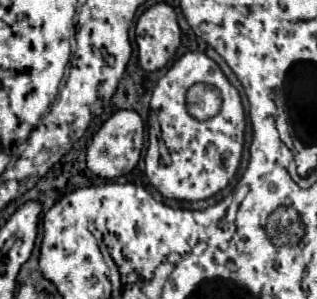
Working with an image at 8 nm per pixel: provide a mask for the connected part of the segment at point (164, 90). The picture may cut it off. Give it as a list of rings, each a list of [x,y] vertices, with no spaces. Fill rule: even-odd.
[[[186,53],[181,58],[179,58],[178,61],[176,61],[172,65],[172,67],[168,69],[168,71],[166,71],[166,74],[163,77],[160,77],[160,81],[156,83],[156,87],[154,87],[152,93],[152,97],[150,101],[150,115],[148,115],[148,151],[146,151],[146,157],[144,157],[144,171],[146,171],[146,177],[148,177],[148,179],[150,179],[150,183],[152,183],[152,185],[154,185],[156,189],[158,189],[158,193],[160,193],[162,197],[166,197],[166,199],[178,199],[178,201],[202,201],[202,199],[208,199],[208,197],[212,197],[212,195],[216,195],[218,191],[222,191],[222,189],[226,189],[226,187],[230,185],[230,181],[232,181],[232,179],[236,177],[236,173],[238,173],[238,167],[240,167],[240,159],[242,159],[242,149],[244,149],[244,129],[246,129],[246,117],[244,117],[244,107],[242,107],[242,101],[240,101],[240,95],[238,95],[238,91],[234,89],[234,85],[232,85],[232,83],[230,83],[228,79],[226,79],[226,75],[224,75],[224,73],[222,73],[222,69],[218,67],[218,63],[216,63],[216,61],[212,61],[210,57],[206,57],[206,53]],[[208,73],[212,73],[212,81],[208,81],[208,79],[206,79],[206,77],[208,77]],[[206,81],[208,81],[208,83],[212,83],[212,85],[214,85],[216,89],[220,89],[220,95],[222,95],[222,109],[220,109],[220,113],[218,113],[216,117],[212,117],[212,119],[208,119],[208,121],[198,121],[198,119],[194,119],[194,117],[190,117],[190,115],[188,115],[188,111],[186,108],[186,93],[187,90],[190,89],[190,87],[192,87],[192,85],[194,85],[195,83],[206,83]]]

